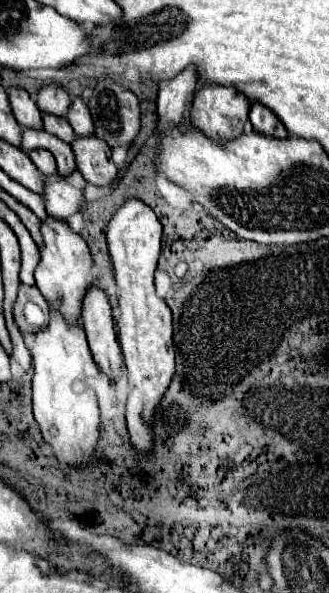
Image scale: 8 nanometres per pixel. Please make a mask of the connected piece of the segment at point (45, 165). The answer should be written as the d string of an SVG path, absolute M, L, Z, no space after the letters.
M34 149L28 153L32 163L46 175L46 177L52 177L52 173L56 173L56 161L52 157L50 151L44 151L44 149Z

